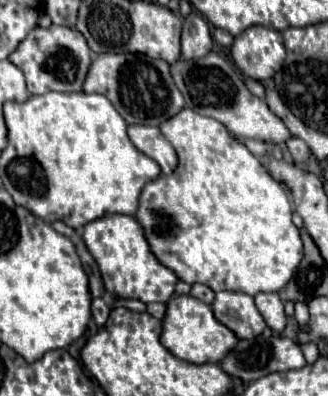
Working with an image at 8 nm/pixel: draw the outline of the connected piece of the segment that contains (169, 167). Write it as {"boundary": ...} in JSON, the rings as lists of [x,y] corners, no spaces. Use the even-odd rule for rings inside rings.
{"boundary":[[[131,124],[127,128],[131,142],[135,144],[137,150],[153,158],[163,174],[171,174],[177,166],[177,154],[173,146],[165,140],[165,136],[159,132],[155,126],[143,126],[143,124]]]}

